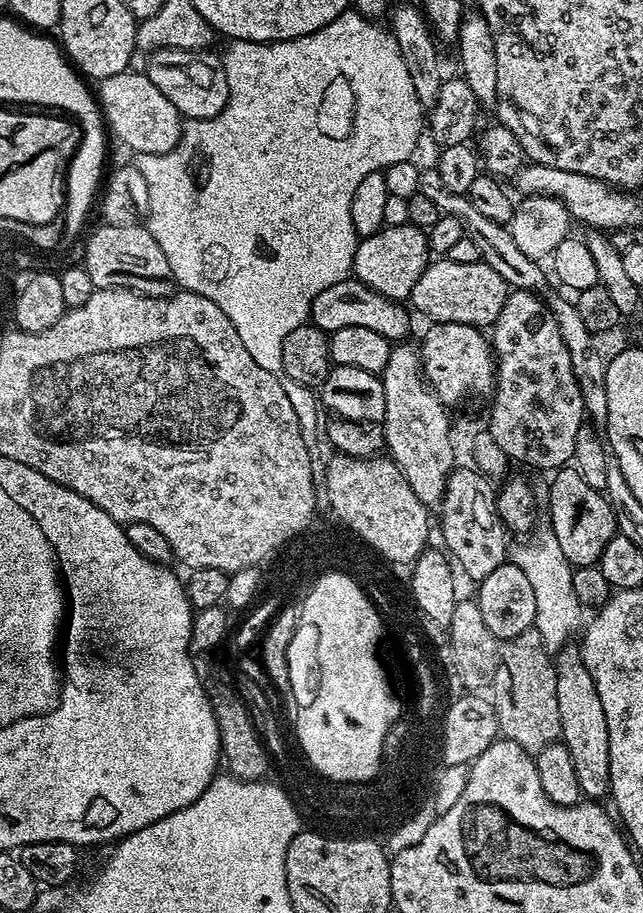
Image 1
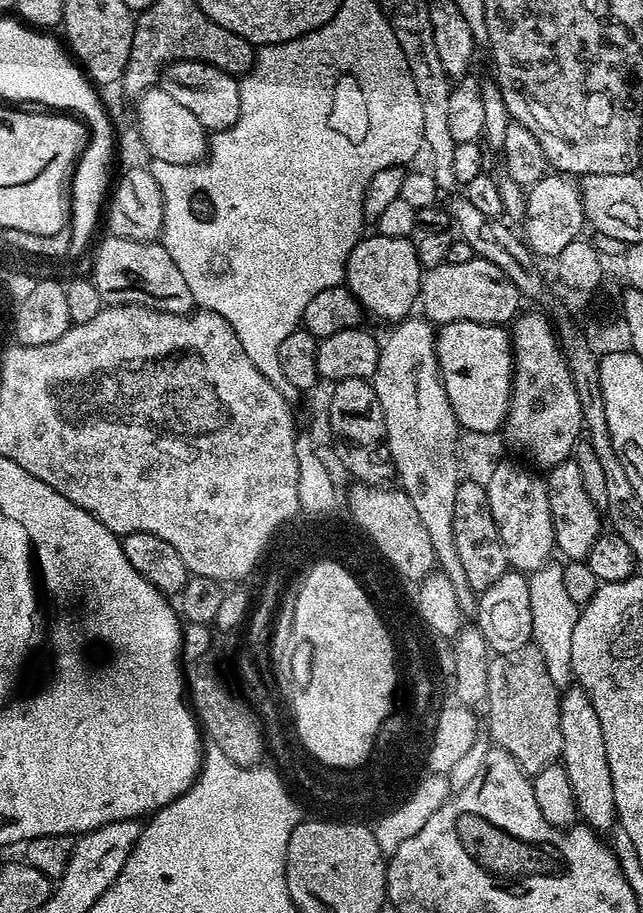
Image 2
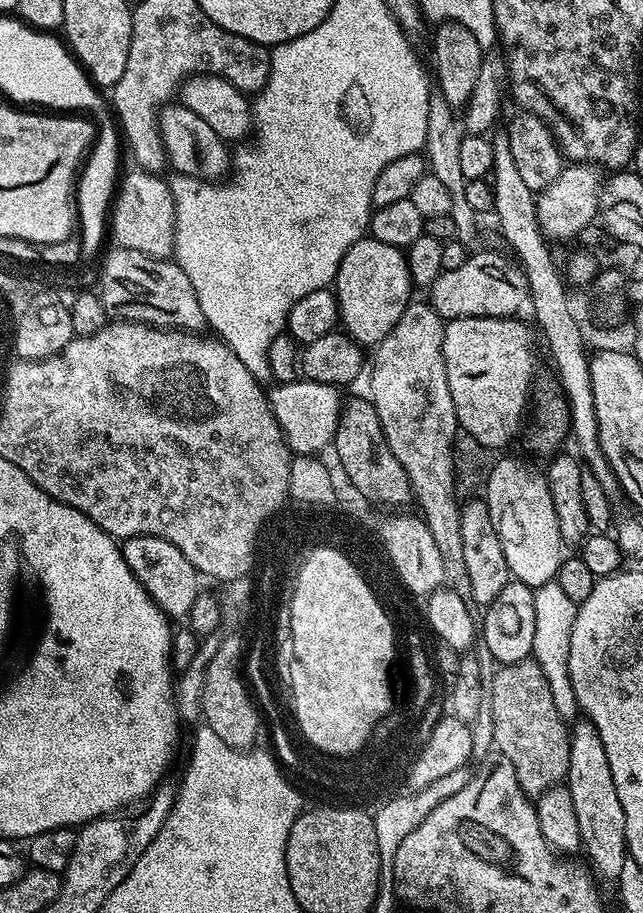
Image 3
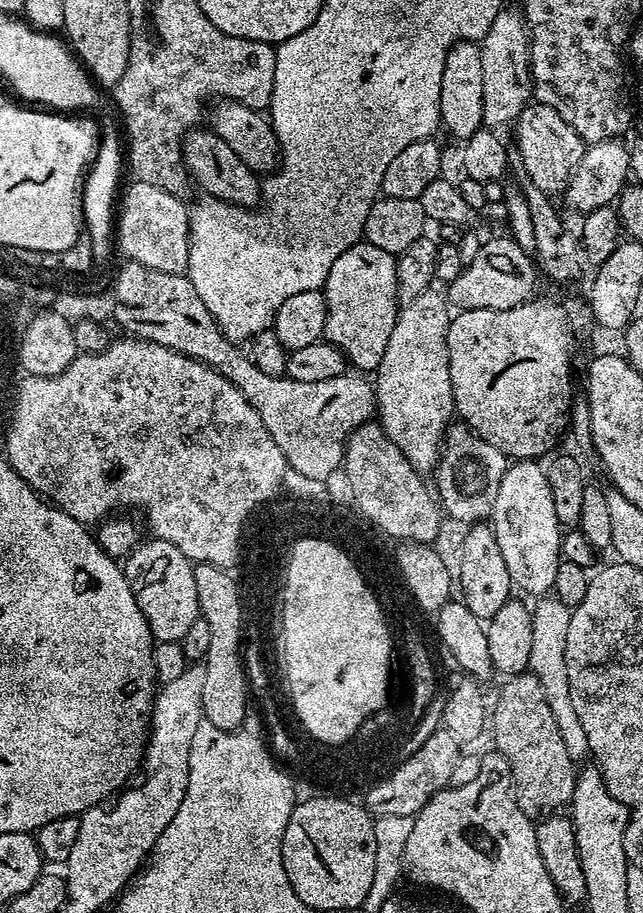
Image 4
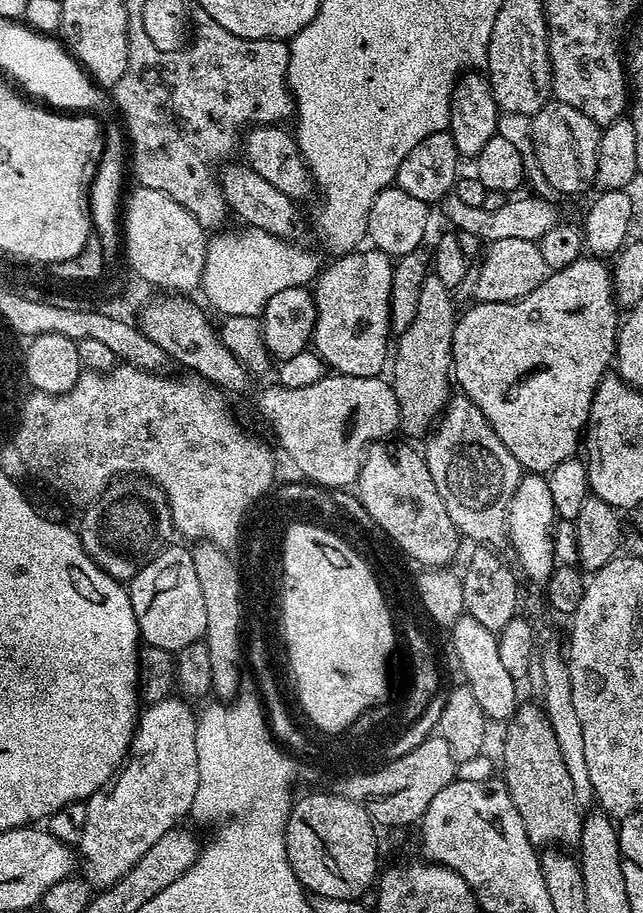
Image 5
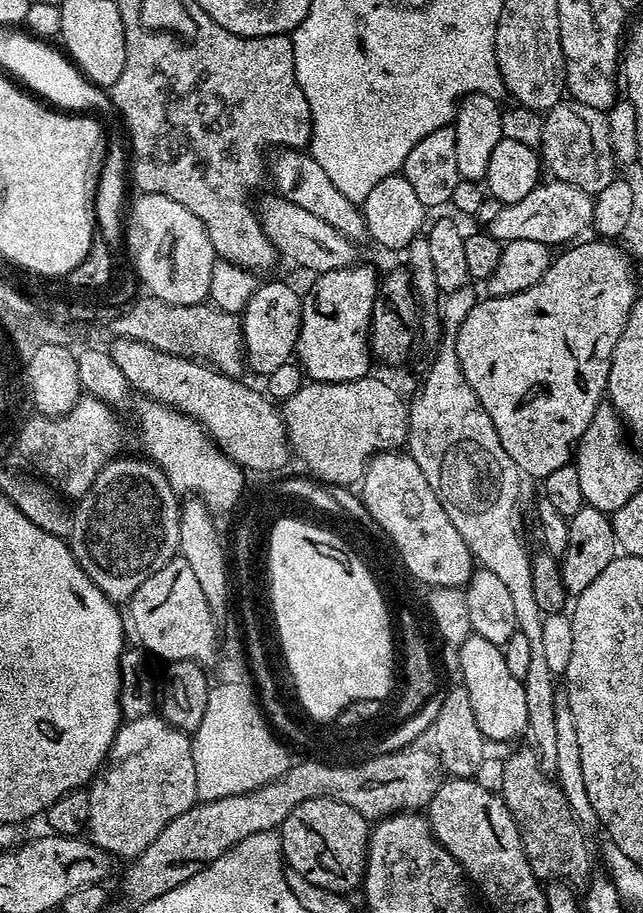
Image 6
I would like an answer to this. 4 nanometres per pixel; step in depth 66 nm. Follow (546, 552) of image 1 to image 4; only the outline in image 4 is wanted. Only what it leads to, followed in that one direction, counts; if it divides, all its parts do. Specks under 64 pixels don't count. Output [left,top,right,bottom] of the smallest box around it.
[528,594,589,762]

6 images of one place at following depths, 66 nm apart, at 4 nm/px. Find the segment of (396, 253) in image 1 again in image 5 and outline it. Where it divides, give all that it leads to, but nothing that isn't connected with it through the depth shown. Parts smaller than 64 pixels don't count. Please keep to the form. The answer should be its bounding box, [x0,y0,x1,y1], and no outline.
[310,250,393,378]

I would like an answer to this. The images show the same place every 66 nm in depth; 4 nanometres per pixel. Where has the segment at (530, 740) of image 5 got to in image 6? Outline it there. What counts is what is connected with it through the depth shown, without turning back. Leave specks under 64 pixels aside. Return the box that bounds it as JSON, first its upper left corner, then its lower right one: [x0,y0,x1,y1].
[499,746,594,886]

